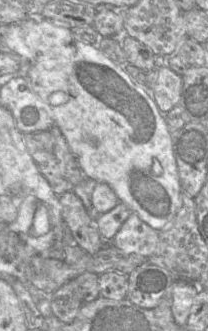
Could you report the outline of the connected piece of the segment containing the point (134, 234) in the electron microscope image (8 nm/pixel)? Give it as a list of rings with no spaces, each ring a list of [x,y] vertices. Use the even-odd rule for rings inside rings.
[[[132,212],[111,242],[124,253],[150,257],[157,251],[159,232]]]

